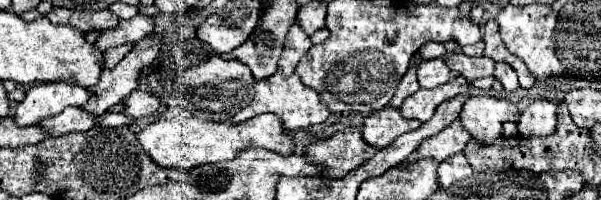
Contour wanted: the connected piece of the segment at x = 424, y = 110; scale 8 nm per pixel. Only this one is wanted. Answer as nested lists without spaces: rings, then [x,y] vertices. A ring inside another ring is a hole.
[[[458,76],[458,78],[452,78],[450,82],[446,82],[444,86],[438,86],[436,90],[418,90],[416,94],[412,94],[404,100],[404,104],[400,106],[400,114],[404,118],[416,118],[420,122],[426,122],[432,118],[432,114],[436,112],[440,102],[454,98],[456,94],[462,94],[464,90],[468,90],[468,86],[470,84],[466,82],[466,78]]]

